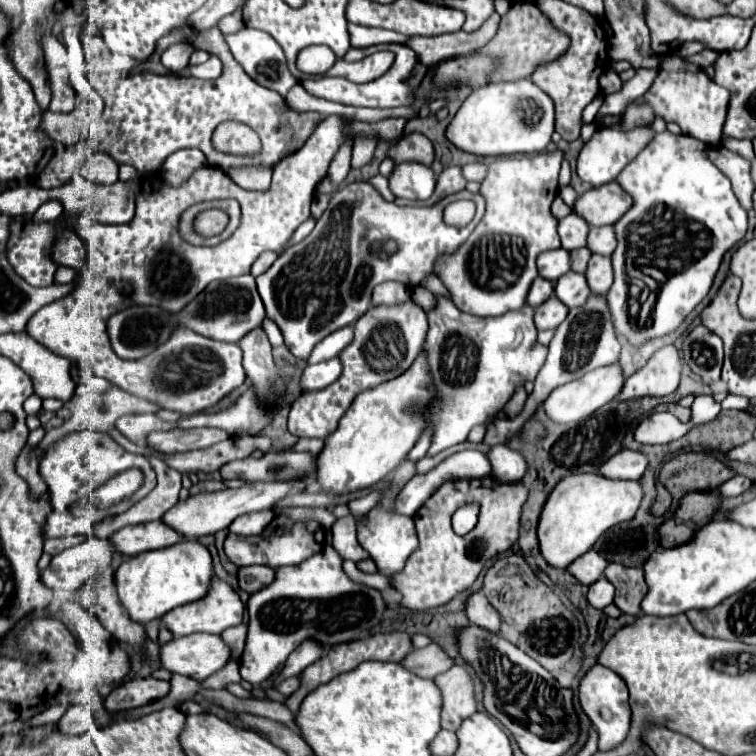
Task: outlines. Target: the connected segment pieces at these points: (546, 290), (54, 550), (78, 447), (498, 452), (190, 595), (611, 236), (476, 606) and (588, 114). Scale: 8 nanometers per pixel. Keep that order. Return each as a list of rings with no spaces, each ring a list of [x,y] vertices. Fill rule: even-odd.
[[[537,277],[529,289],[529,297],[527,297],[527,305],[531,307],[539,307],[539,303],[543,303],[545,299],[549,299],[553,295],[553,283],[543,279],[543,277]]]
[[[75,535],[75,537],[63,537],[63,539],[45,539],[45,545],[43,545],[43,551],[49,553],[51,557],[55,557],[57,553],[73,547],[73,545],[79,545],[87,539],[87,535]]]
[[[79,431],[75,433],[67,433],[65,437],[61,437],[59,441],[55,441],[53,445],[49,445],[39,461],[39,475],[43,477],[49,495],[51,495],[51,505],[55,511],[69,511],[75,517],[89,517],[93,523],[103,521],[105,517],[115,517],[121,515],[123,511],[127,511],[131,505],[135,505],[139,499],[143,499],[145,495],[149,495],[155,489],[155,471],[149,465],[147,457],[141,455],[133,455],[127,453],[123,447],[108,435],[101,432]],[[131,467],[139,467],[145,473],[145,485],[139,489],[137,495],[133,495],[127,503],[121,503],[117,507],[111,507],[107,511],[95,511],[89,507],[89,493],[103,485],[107,479],[111,479],[115,473],[131,469]]]
[[[507,445],[491,447],[487,457],[491,459],[491,465],[493,465],[491,475],[499,475],[499,479],[507,479],[509,483],[521,481],[523,475],[527,473],[527,469],[529,469],[527,459],[519,451],[511,449]]]
[[[187,539],[175,547],[155,549],[125,559],[115,573],[115,585],[119,601],[127,609],[129,617],[139,623],[149,623],[161,619],[175,607],[203,599],[211,589],[213,577],[215,573],[209,549],[195,539]]]
[[[611,225],[591,227],[591,235],[587,237],[587,247],[591,249],[591,253],[611,255],[611,251],[615,251],[615,247],[617,247],[615,229]]]
[[[475,593],[467,599],[467,617],[473,625],[487,629],[495,635],[501,631],[501,617],[495,611],[495,607],[485,599],[483,593]]]
[[[597,95],[597,97],[585,107],[585,111],[583,111],[583,125],[593,123],[593,119],[595,119],[595,115],[597,115],[601,103],[603,103],[603,95]]]

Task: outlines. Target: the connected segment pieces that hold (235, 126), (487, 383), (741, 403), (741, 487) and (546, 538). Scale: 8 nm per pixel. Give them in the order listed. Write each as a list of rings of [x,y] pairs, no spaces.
[[[225,121],[213,133],[213,147],[233,155],[255,155],[261,149],[261,141],[251,127],[237,121]]]
[[[437,297],[437,307],[431,313],[427,313],[427,317],[429,317],[429,333],[423,353],[429,365],[431,385],[435,387],[437,393],[425,411],[427,429],[431,431],[431,447],[427,451],[427,457],[433,457],[443,449],[463,443],[473,427],[487,423],[503,409],[503,405],[513,397],[517,387],[525,385],[527,381],[535,381],[547,357],[547,347],[537,341],[537,329],[533,325],[531,307],[523,307],[523,311],[509,311],[499,317],[483,319],[459,311],[449,299]]]
[[[727,395],[727,397],[721,401],[721,407],[723,407],[723,409],[745,409],[745,407],[749,407],[749,399],[737,397],[737,395]]]
[[[735,475],[733,479],[729,479],[727,483],[723,483],[719,487],[719,493],[721,497],[737,497],[741,495],[743,491],[747,491],[751,487],[751,479],[749,477],[743,477],[743,475]]]
[[[567,475],[559,481],[559,487],[551,493],[551,501],[545,503],[537,527],[541,555],[547,563],[559,569],[567,569],[571,561],[587,553],[597,539],[617,523],[635,517],[643,501],[643,489],[639,481],[607,479],[603,475]]]

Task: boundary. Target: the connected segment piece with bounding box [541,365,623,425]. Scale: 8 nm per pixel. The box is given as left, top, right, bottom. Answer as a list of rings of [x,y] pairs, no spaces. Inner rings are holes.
[[[615,365],[615,367],[601,367],[599,371],[591,371],[591,375],[583,375],[583,379],[579,379],[575,383],[567,383],[567,385],[557,387],[555,391],[551,391],[541,409],[547,415],[547,419],[553,421],[553,423],[559,423],[559,425],[575,423],[575,421],[581,421],[581,419],[589,417],[599,407],[603,407],[611,399],[615,399],[619,395],[621,387],[623,387],[621,367],[619,365]]]

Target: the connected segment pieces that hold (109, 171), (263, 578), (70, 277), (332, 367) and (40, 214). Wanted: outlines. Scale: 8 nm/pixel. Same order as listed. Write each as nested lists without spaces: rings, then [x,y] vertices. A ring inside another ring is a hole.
[[[93,153],[87,157],[87,161],[81,167],[81,175],[87,181],[101,183],[101,185],[111,185],[117,181],[117,161],[111,161],[109,155],[105,153]]]
[[[251,565],[251,567],[239,569],[239,587],[247,593],[255,593],[255,591],[271,585],[273,579],[275,579],[275,569],[271,569],[271,567]]]
[[[59,267],[57,273],[55,273],[55,283],[71,283],[71,281],[75,281],[75,277],[77,277],[75,269]]]
[[[337,357],[317,363],[317,365],[307,365],[303,371],[303,377],[301,377],[301,387],[303,387],[303,391],[325,389],[331,383],[335,383],[341,377],[341,373],[343,373],[343,365]]]
[[[51,199],[51,201],[45,201],[37,211],[35,211],[35,221],[51,221],[51,219],[57,219],[61,217],[61,209],[59,209],[59,201],[57,199]]]

